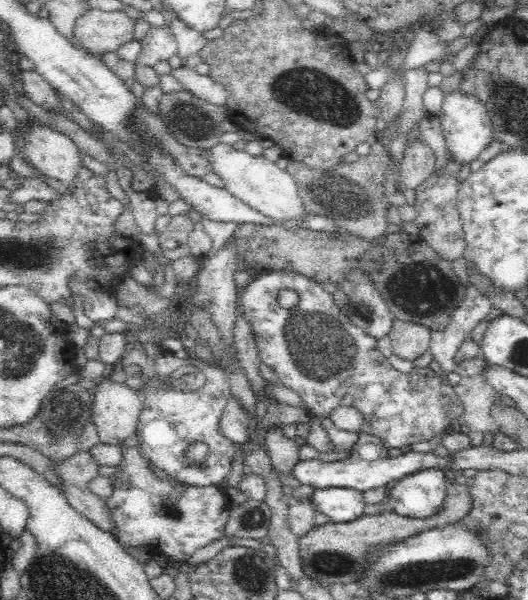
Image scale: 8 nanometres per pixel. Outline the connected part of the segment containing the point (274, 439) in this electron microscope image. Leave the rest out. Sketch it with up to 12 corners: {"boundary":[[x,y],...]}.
{"boundary":[[273,424],[265,430],[272,464],[290,474],[299,461],[295,439]]}

